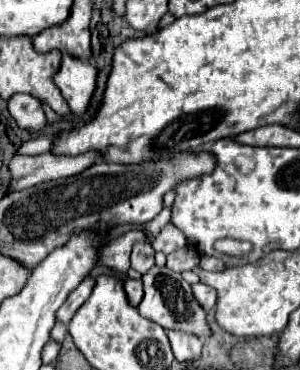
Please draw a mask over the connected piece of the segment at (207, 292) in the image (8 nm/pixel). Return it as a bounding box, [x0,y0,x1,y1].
[193,283,217,311]

